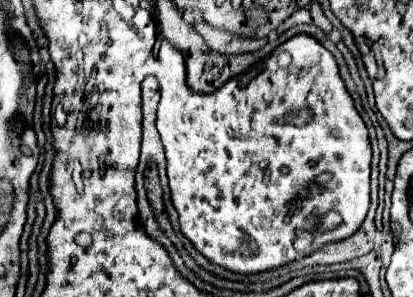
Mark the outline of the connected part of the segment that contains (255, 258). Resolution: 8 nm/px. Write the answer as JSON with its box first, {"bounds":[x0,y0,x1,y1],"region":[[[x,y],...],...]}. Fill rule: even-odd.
{"bounds":[157,34,371,270],"region":[[[297,34],[277,46],[271,56],[253,66],[253,78],[245,86],[235,76],[209,94],[193,90],[161,94],[157,130],[163,138],[167,158],[185,158],[185,164],[191,164],[191,174],[183,174],[181,168],[179,172],[167,172],[171,200],[179,212],[183,234],[205,258],[211,256],[211,262],[229,270],[271,270],[297,260],[297,250],[293,248],[297,226],[289,222],[289,202],[295,202],[293,210],[301,210],[303,214],[321,216],[329,210],[341,214],[343,222],[331,232],[317,234],[317,238],[351,236],[369,210],[371,144],[367,126],[353,106],[333,54],[309,34]],[[281,54],[291,56],[287,66],[279,64]],[[261,162],[267,162],[267,168],[261,170]],[[283,168],[289,168],[289,172],[283,174]],[[325,172],[331,174],[331,180],[311,190],[305,198],[299,198],[304,188]]]}

